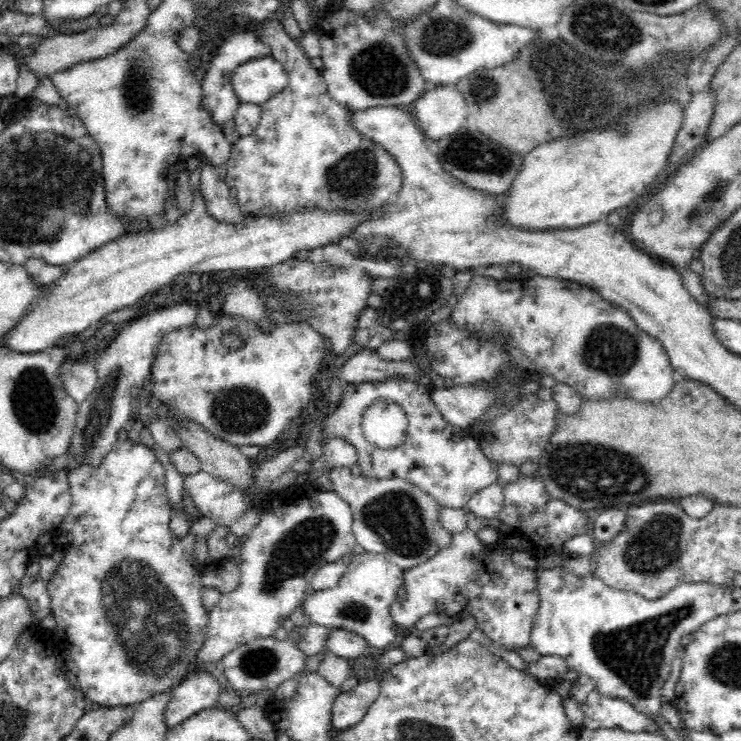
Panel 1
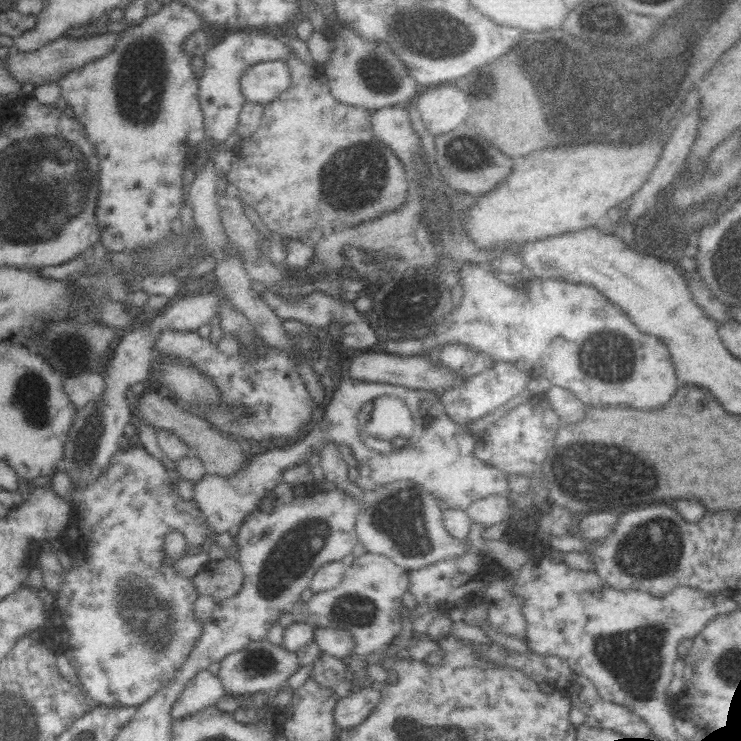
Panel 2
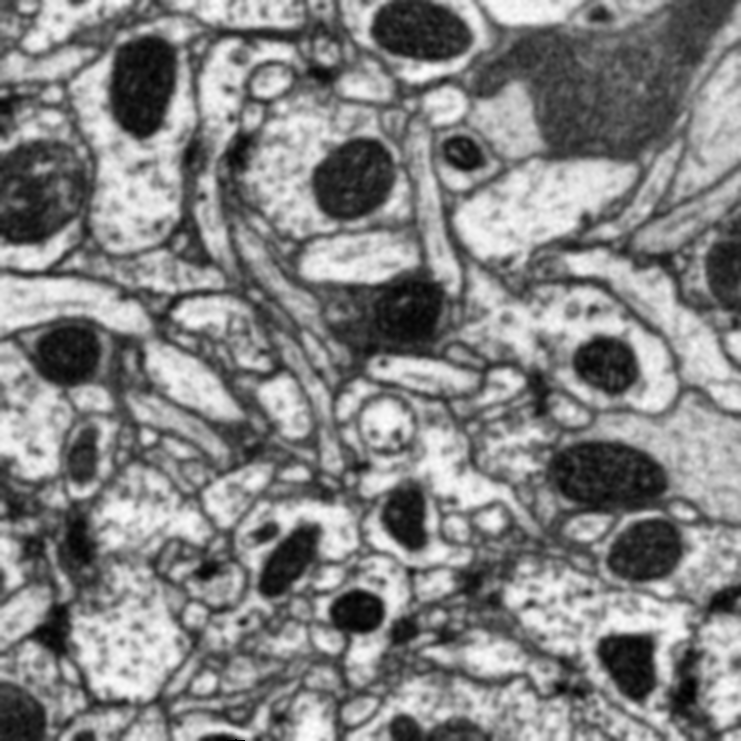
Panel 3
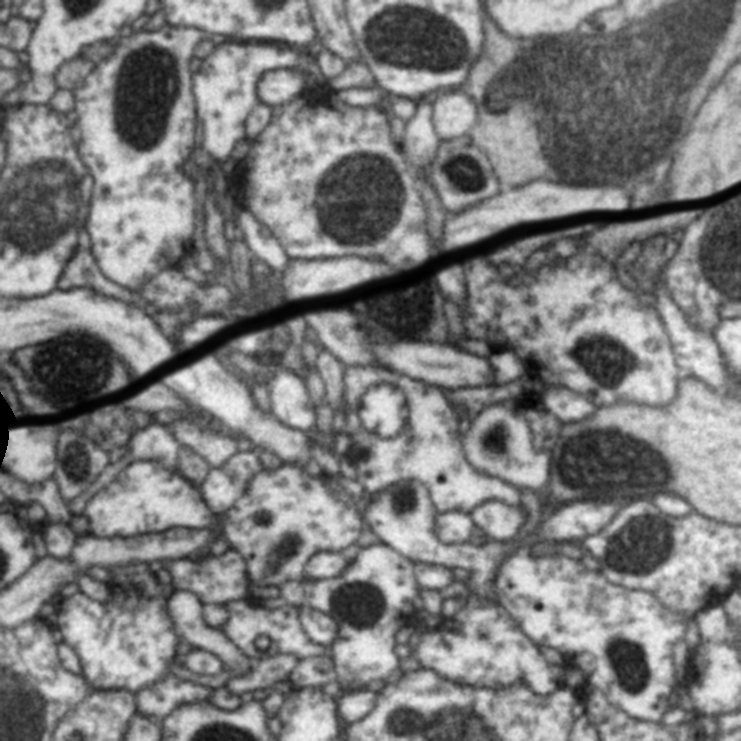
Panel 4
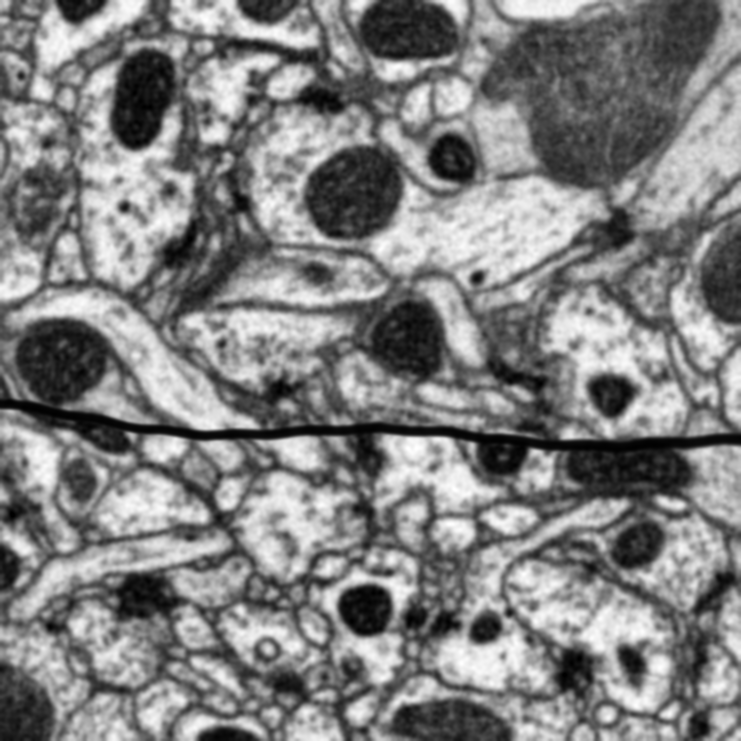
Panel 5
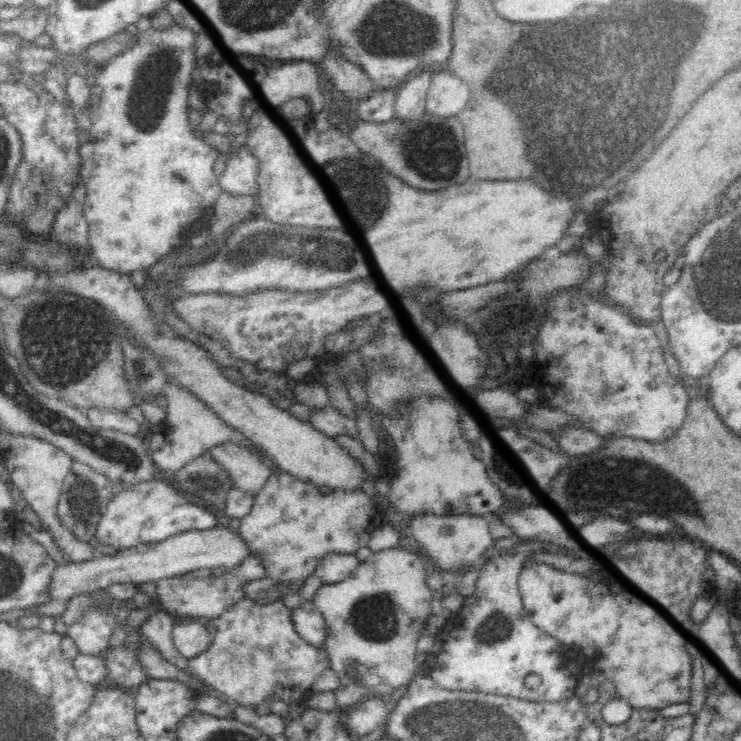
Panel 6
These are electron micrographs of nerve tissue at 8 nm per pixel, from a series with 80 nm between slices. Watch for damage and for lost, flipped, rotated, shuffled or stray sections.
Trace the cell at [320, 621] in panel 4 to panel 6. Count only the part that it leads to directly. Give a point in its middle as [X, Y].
[308, 620]

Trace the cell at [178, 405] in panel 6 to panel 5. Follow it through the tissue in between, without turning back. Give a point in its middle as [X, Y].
[165, 446]

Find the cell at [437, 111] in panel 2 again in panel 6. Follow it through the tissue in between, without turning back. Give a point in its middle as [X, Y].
[447, 96]

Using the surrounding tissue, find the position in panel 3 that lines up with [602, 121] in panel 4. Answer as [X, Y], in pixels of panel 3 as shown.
[597, 107]

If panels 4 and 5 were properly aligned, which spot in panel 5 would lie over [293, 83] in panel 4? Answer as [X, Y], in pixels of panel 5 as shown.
[291, 82]

